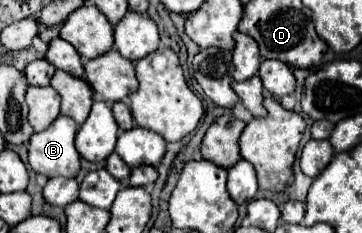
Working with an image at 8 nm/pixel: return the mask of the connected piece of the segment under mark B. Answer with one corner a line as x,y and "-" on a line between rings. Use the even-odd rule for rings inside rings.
58,116
46,130
36,132
28,146
28,162
34,172
48,178
74,178
80,170
80,154
74,146
78,124
68,116

